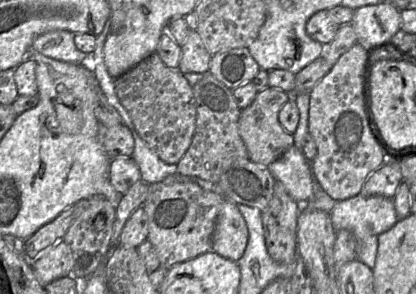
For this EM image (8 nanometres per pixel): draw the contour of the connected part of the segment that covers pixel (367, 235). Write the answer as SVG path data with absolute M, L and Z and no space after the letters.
M358 194L347 200L337 201L331 213L331 220L336 231L348 230L356 238L359 261L373 269L375 267L379 236L390 230L398 221L393 199L383 196L364 196Z

